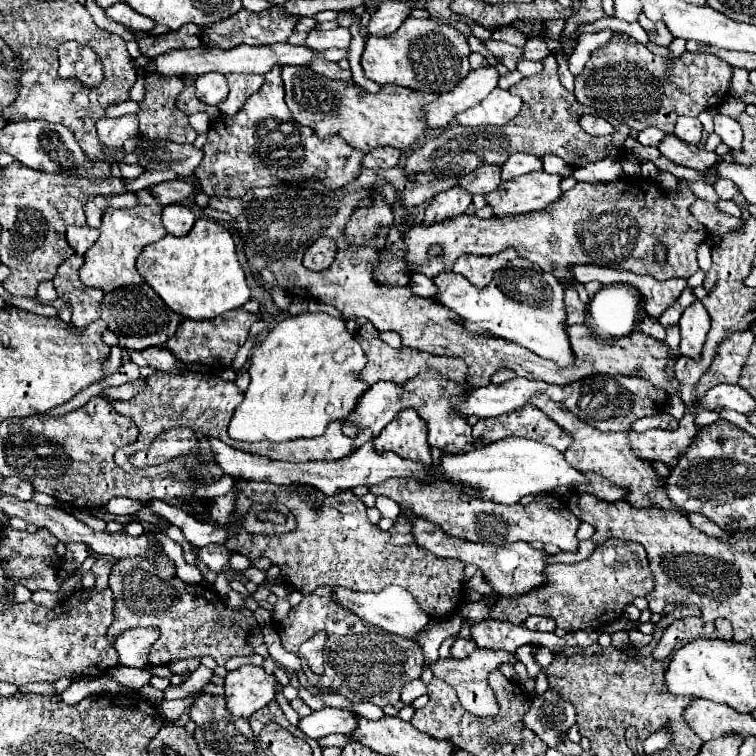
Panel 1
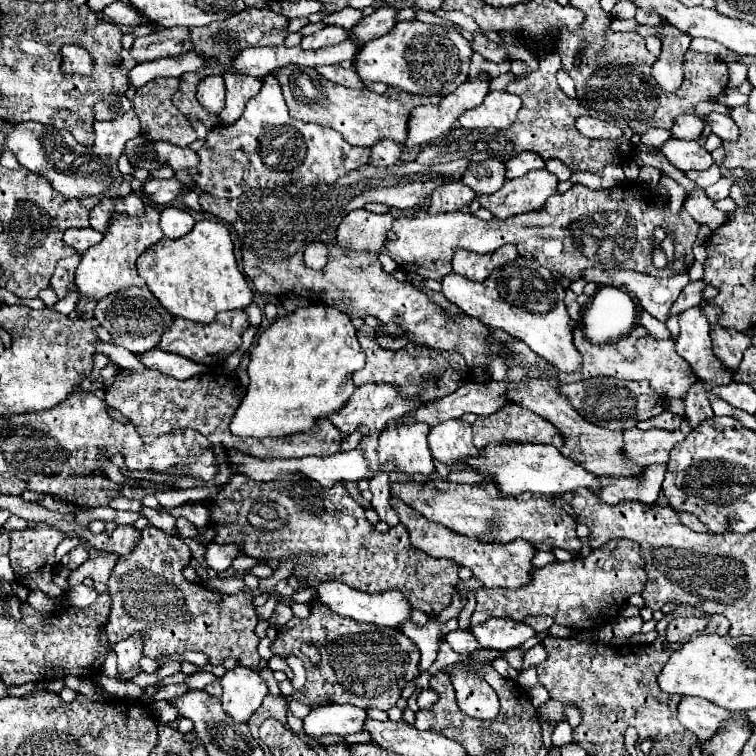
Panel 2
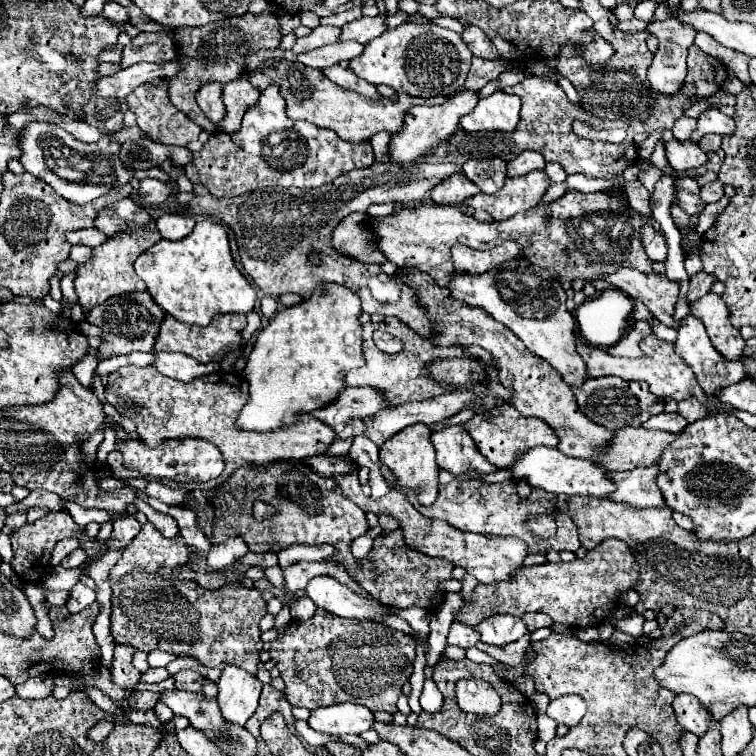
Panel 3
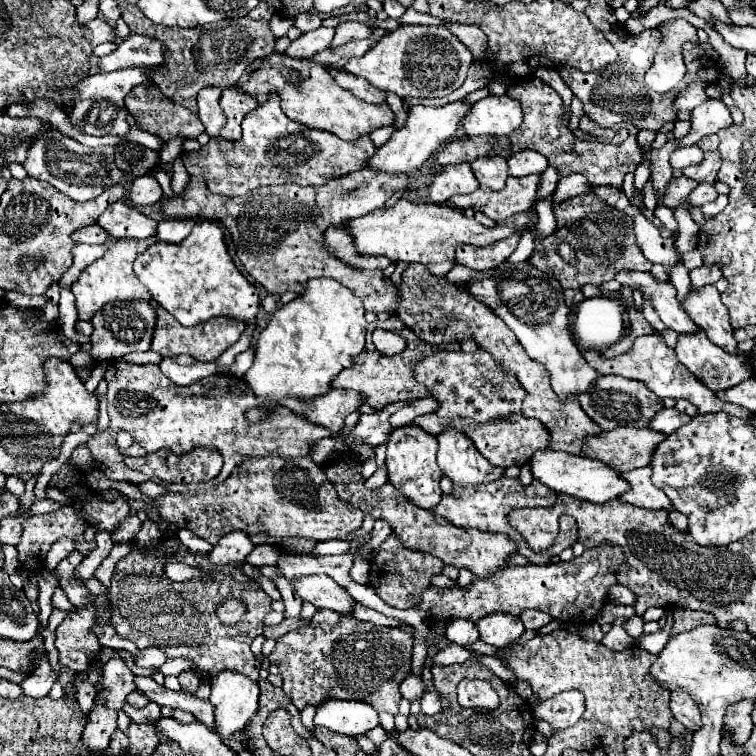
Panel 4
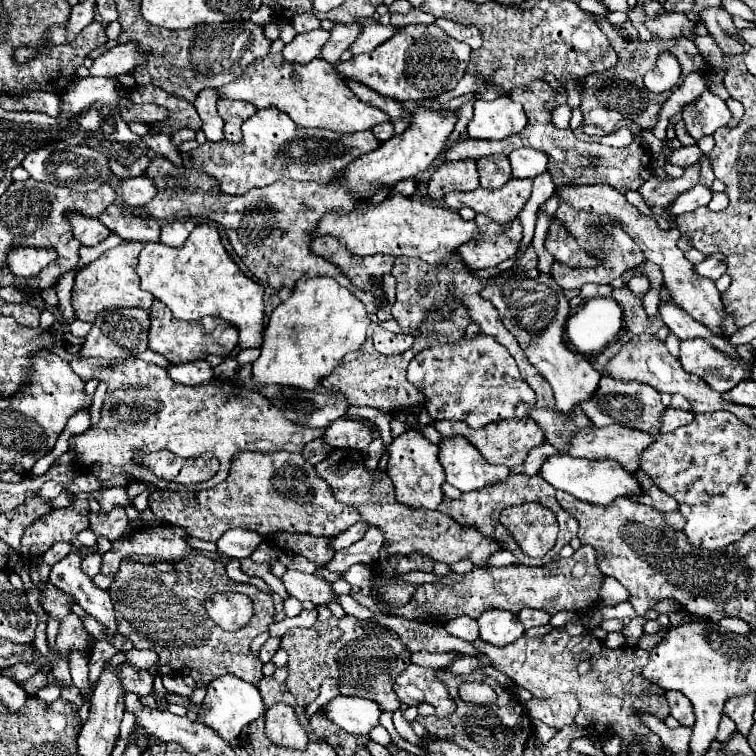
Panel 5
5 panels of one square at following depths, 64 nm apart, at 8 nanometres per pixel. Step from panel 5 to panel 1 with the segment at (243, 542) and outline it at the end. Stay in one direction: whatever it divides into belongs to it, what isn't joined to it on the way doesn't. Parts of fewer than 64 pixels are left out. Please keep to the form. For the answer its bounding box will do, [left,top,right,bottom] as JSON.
[200,544,232,572]

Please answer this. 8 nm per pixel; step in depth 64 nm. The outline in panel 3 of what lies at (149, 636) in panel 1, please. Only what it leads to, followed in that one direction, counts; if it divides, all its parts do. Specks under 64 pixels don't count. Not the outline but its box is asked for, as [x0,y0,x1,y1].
[110,644,140,692]

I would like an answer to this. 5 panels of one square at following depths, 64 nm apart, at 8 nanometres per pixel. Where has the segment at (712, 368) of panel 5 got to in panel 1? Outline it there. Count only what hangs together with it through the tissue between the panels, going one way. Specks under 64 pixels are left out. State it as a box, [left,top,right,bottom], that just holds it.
[678,300,710,360]

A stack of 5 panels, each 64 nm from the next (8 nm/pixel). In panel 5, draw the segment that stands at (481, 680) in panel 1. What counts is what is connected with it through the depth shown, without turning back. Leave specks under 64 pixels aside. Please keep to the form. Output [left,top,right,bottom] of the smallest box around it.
[460,682,496,704]

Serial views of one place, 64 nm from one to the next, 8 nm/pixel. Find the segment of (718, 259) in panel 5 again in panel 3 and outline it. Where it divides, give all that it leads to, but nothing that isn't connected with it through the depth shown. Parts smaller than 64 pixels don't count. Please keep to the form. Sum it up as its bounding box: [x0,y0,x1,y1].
[688,270,716,302]

